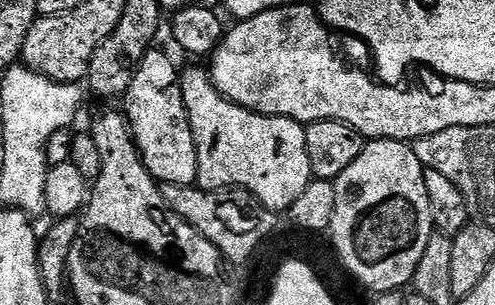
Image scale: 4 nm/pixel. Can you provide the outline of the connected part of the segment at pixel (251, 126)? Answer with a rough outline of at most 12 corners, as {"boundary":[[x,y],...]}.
{"boundary":[[206,67],[179,85],[198,187],[276,214],[312,182],[306,127],[234,104]]}

